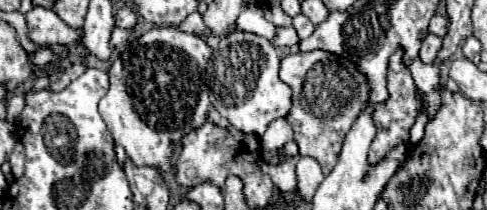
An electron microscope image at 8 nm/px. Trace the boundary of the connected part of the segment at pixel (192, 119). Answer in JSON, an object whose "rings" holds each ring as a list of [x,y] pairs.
{"rings":[[[151,28],[141,38],[133,40],[125,52],[117,54],[109,70],[109,92],[99,102],[101,116],[135,166],[153,166],[161,172],[171,172],[171,156],[175,142],[195,128],[201,128],[211,110],[209,88],[205,84],[205,68],[211,58],[211,48],[195,34],[179,32],[177,28]]]}

